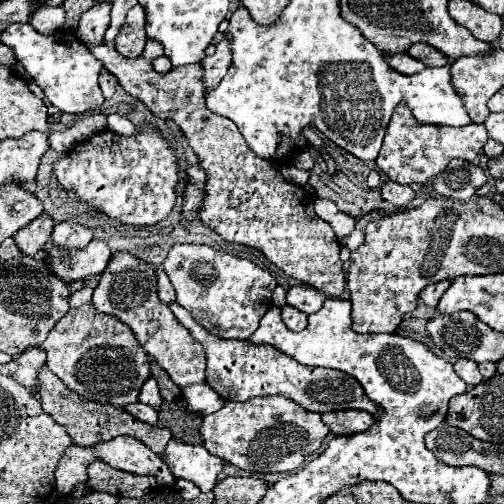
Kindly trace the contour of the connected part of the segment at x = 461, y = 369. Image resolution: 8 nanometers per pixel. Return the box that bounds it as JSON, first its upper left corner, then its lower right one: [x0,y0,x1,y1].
[455,358,483,386]

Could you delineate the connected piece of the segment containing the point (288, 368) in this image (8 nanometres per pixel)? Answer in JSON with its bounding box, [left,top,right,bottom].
[169,304,377,414]

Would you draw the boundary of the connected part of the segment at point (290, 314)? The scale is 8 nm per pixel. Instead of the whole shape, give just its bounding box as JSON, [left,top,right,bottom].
[281,306,307,332]

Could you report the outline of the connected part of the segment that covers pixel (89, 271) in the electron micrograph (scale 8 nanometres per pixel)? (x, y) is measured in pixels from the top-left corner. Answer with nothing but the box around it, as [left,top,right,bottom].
[43,240,111,284]

